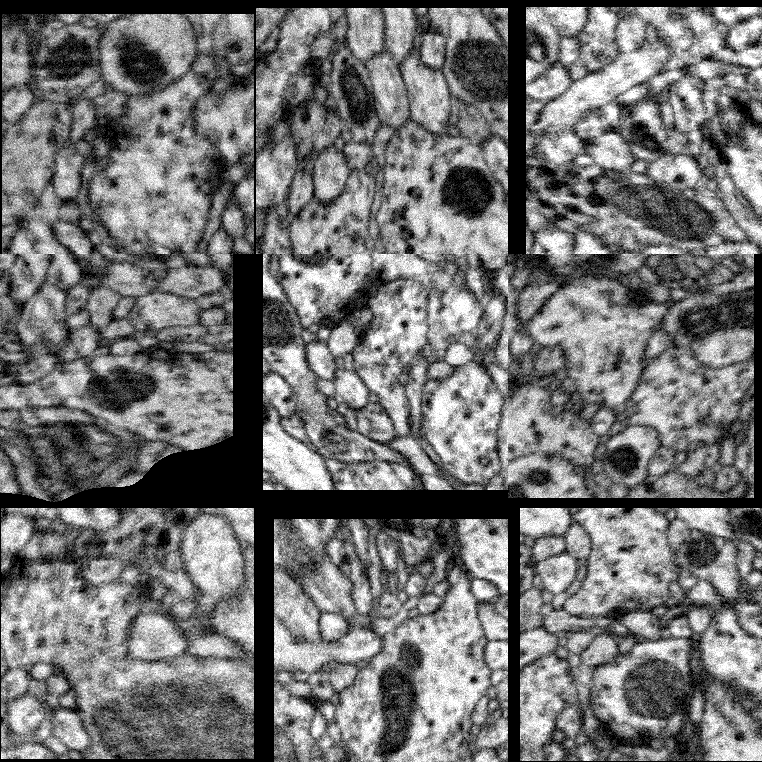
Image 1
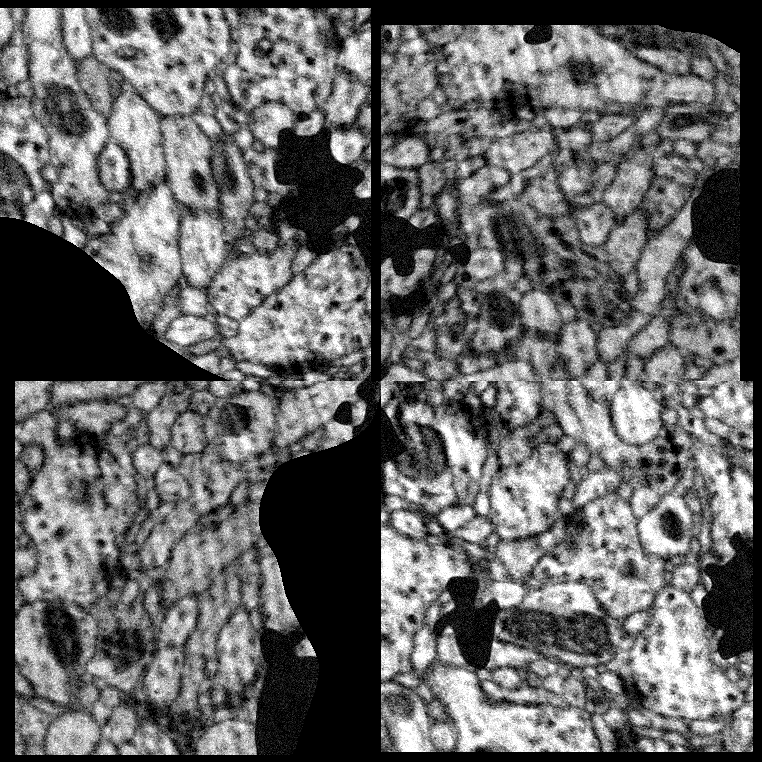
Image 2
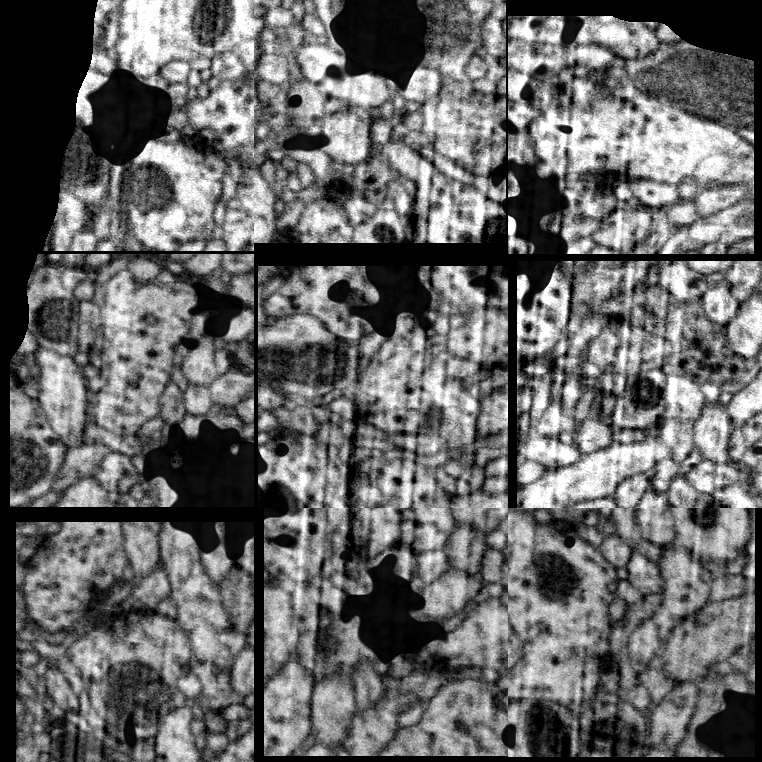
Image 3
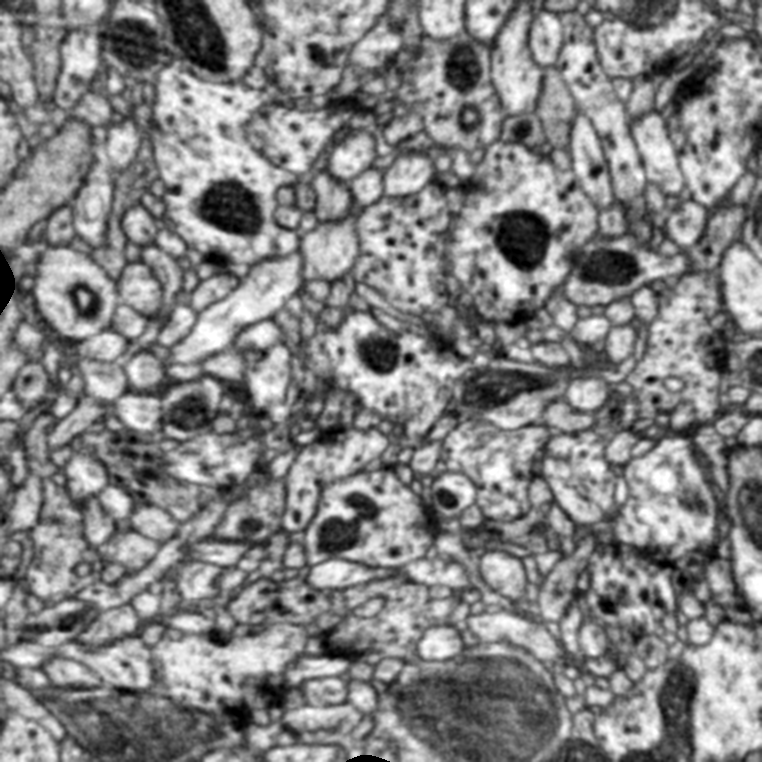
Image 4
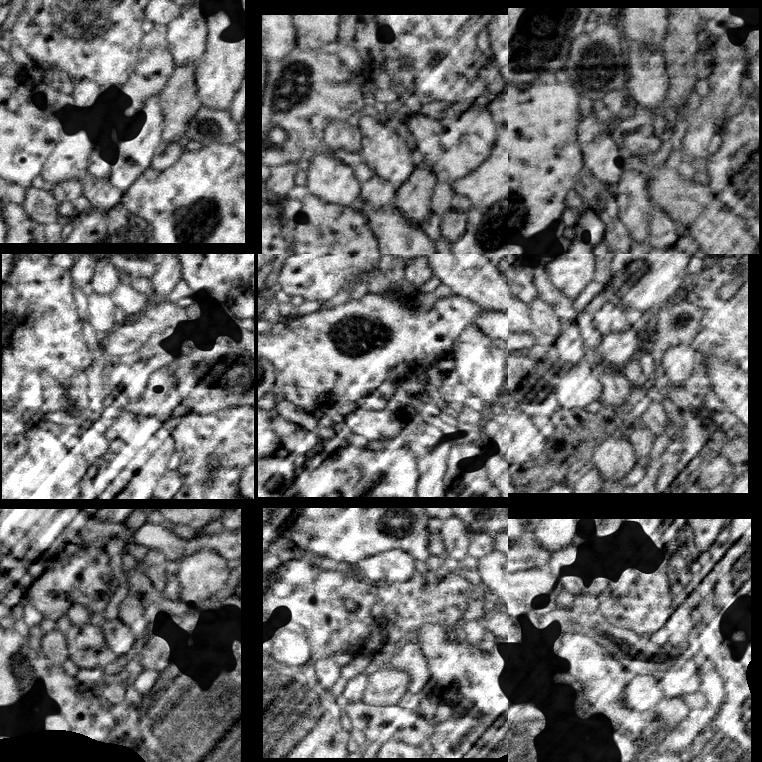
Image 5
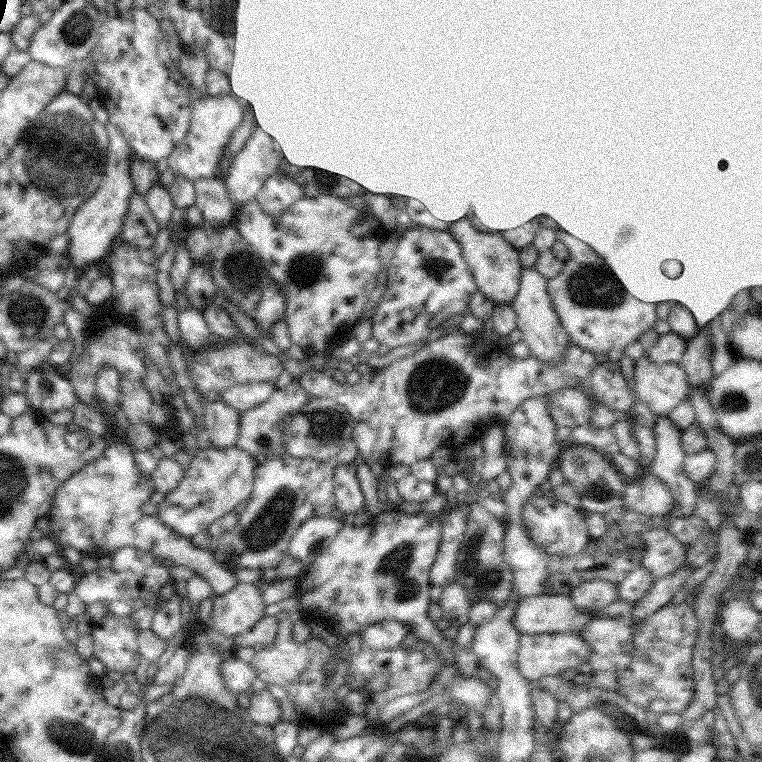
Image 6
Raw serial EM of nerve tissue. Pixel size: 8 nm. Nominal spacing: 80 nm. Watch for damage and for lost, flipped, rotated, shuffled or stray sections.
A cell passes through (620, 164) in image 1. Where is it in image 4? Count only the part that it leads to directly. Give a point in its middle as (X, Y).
(140, 412)

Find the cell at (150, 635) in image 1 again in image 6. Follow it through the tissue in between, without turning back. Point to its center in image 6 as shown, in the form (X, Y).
(262, 708)

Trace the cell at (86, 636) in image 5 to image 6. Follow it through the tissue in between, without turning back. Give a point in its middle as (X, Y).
(113, 639)

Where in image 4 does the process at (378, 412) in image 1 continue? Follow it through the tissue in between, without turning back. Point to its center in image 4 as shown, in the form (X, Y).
(686, 225)

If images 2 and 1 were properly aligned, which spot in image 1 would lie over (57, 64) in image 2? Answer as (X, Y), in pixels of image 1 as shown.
(500, 116)

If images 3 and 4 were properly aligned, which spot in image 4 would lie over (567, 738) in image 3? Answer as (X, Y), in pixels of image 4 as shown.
(182, 46)

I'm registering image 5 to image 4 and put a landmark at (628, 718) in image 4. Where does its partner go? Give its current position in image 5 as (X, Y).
(75, 708)

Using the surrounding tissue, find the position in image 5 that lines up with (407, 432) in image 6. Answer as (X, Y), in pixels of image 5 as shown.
(346, 374)

